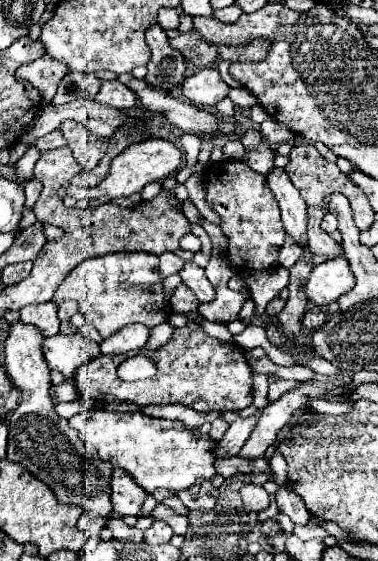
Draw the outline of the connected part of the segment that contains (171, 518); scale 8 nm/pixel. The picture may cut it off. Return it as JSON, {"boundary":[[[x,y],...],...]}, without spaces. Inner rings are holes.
{"boundary":[[[159,503],[159,505],[153,509],[151,517],[153,517],[153,519],[161,519],[161,521],[165,521],[165,523],[173,529],[173,533],[177,533],[177,535],[185,535],[187,525],[189,525],[189,521],[187,521],[185,515],[175,513],[173,509],[165,507],[163,503]]]}

